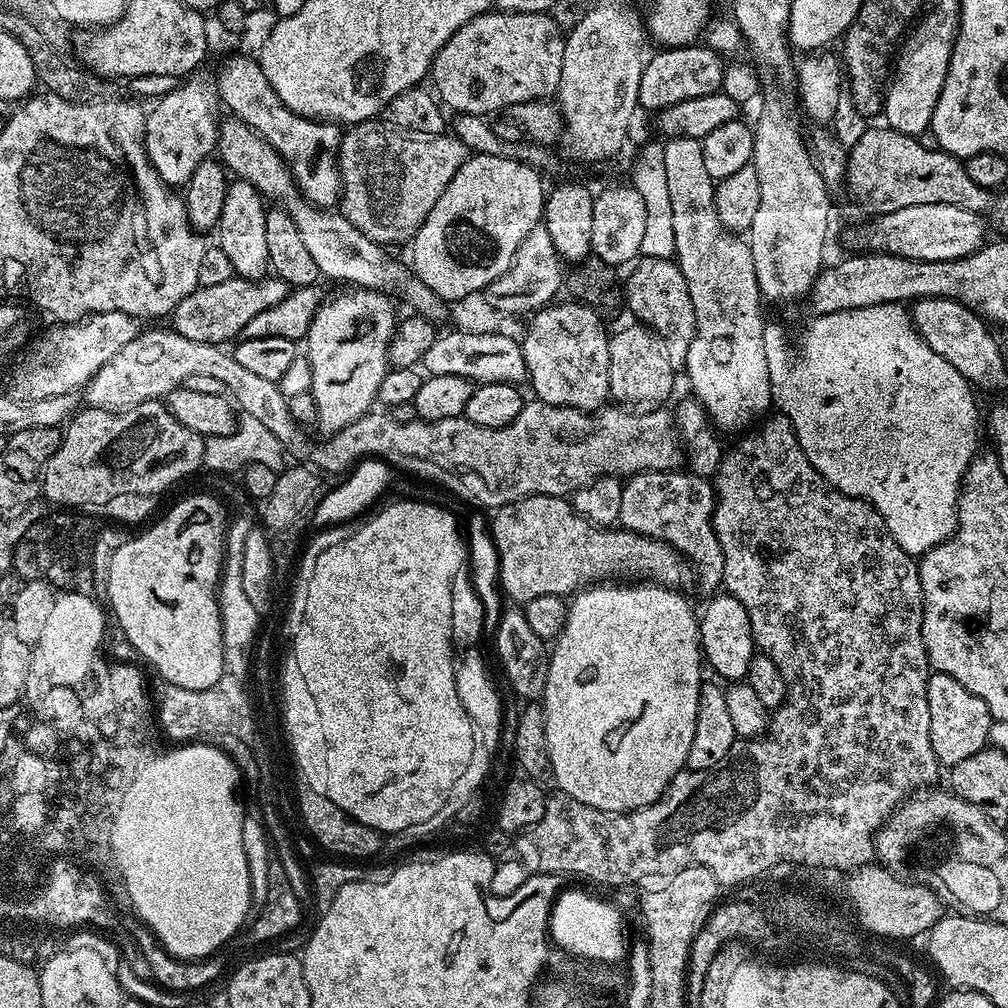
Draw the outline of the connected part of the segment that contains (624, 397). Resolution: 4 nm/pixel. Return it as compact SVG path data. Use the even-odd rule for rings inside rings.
M632 322L629 328L621 332L611 333L608 345L610 346L610 396L620 406L643 406L651 410L665 403L664 399L672 392L672 383L676 376L672 373L672 360L667 356L669 345L661 340L651 328Z

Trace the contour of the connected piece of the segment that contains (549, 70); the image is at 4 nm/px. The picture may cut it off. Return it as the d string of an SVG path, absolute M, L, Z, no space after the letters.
M483 12L459 28L432 59L430 80L436 83L435 95L452 107L453 113L480 117L518 102L551 97L562 78L564 38L565 33L548 12Z

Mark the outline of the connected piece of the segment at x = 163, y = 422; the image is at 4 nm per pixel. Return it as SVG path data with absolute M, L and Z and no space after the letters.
M160 398L119 410L85 407L67 421L60 448L44 467L42 496L53 505L85 508L93 512L88 513L93 517L109 516L112 522L128 525L135 520L144 520L151 514L156 504L155 496L159 492L166 491L171 484L178 483L183 476L190 475L196 467L199 469L203 465L204 441L205 437L184 426Z

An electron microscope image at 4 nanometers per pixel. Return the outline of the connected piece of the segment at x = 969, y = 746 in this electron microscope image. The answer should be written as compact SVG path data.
M933 671L928 677L926 702L930 705L930 746L940 759L941 765L951 766L978 750L989 747L988 735L992 732L994 721L986 702L978 694L970 694L962 682L950 678L950 674Z

